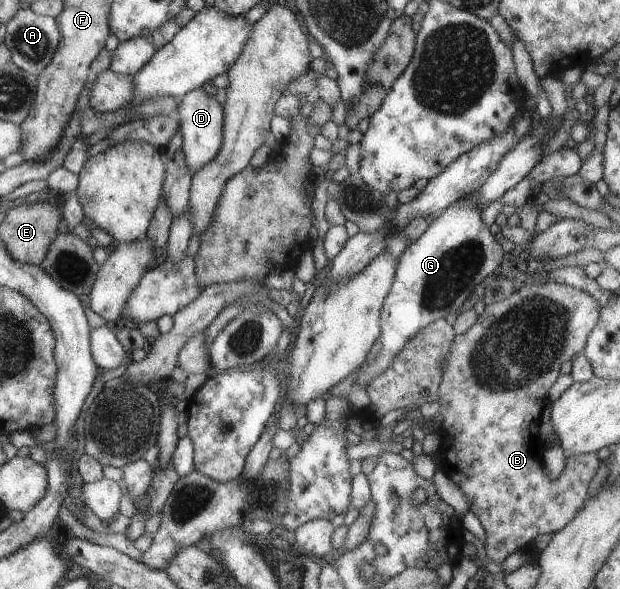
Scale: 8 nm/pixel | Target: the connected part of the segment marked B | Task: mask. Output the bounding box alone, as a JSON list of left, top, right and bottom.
[437,282,599,564]

